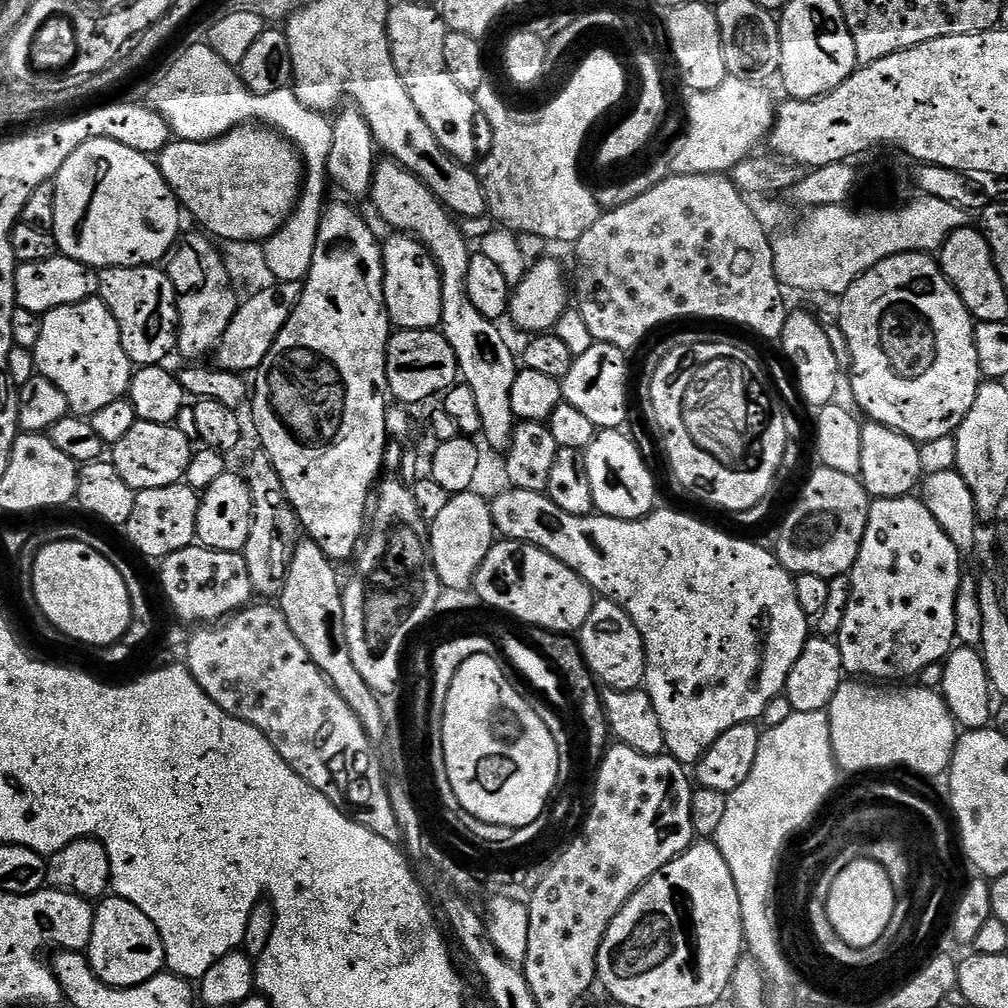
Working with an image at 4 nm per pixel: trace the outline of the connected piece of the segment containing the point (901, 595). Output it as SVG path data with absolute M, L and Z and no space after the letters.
M911 495L869 503L866 534L850 573L850 602L838 637L844 671L849 677L900 682L903 676L915 677L924 668L939 665L952 652L956 640L954 598L962 575L960 560L962 553L950 542L946 530L934 522L934 514L926 510L923 499Z

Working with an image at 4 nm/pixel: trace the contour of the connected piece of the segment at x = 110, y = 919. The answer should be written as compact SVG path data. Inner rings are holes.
M115 894L101 899L94 908L94 930L86 949L96 977L115 988L138 986L165 971L164 943L150 918Z

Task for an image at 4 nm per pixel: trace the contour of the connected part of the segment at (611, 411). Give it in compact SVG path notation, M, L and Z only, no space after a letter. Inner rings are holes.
M593 342L586 354L575 357L570 366L570 374L562 381L563 403L575 406L581 414L586 414L598 430L625 427L628 420L628 360L625 349L613 344Z

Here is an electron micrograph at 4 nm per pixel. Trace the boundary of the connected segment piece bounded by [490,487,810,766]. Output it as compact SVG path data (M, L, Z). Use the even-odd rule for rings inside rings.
M509 487L508 492L500 492L496 497L491 497L490 507L492 521L497 533L505 540L521 540L524 544L533 544L542 550L546 550L558 562L570 566L591 586L593 593L599 594L605 600L613 600L618 606L626 610L626 614L638 626L638 634L642 634L644 653L646 654L646 674L642 685L643 691L648 693L650 702L654 702L654 711L658 713L658 722L662 722L662 734L664 735L664 747L667 755L672 756L679 764L685 766L695 765L697 760L730 730L730 726L750 724L759 721L766 710L766 702L770 698L781 695L784 691L784 683L794 670L794 662L798 662L798 654L806 646L810 635L810 617L798 606L798 594L796 593L796 581L793 573L787 572L780 564L775 551L763 548L760 544L751 544L748 540L739 540L736 536L727 536L684 512L675 512L672 508L657 507L641 520L619 520L613 516L575 516L566 514L549 496L543 492L531 492L530 490L518 490Z

